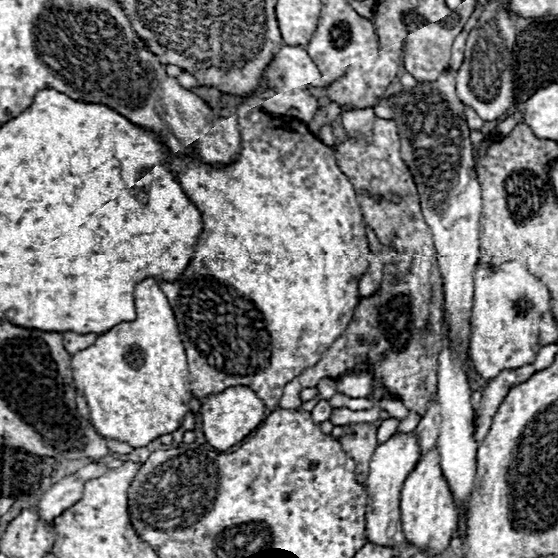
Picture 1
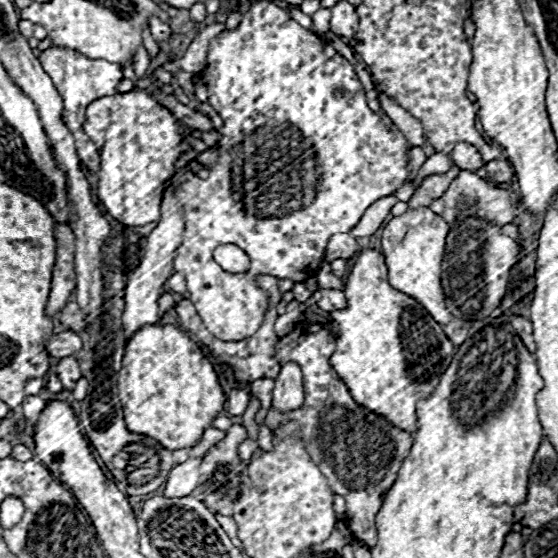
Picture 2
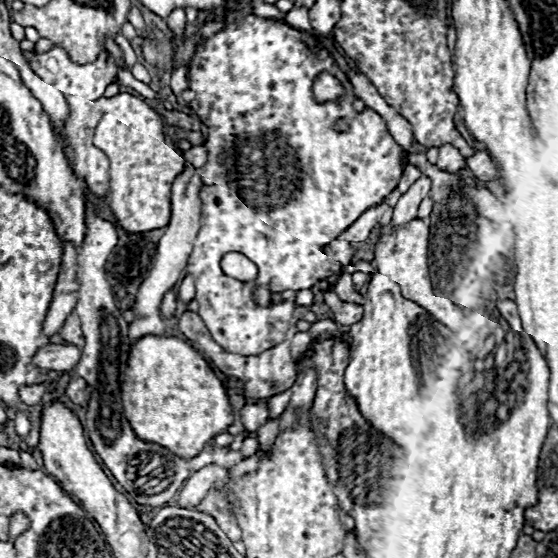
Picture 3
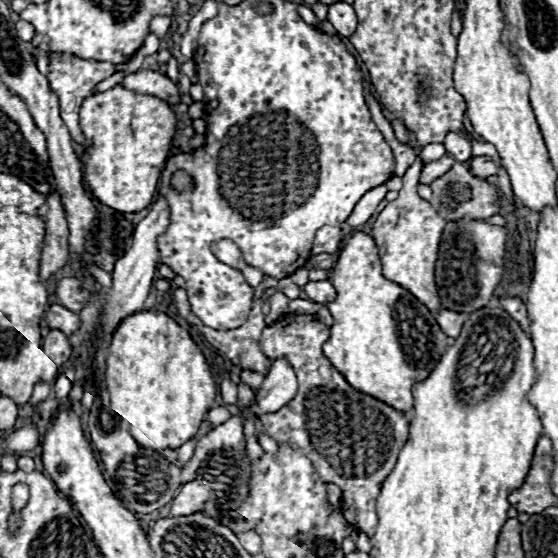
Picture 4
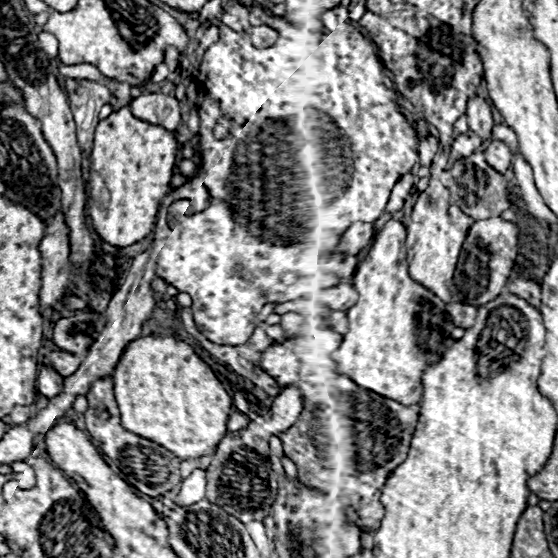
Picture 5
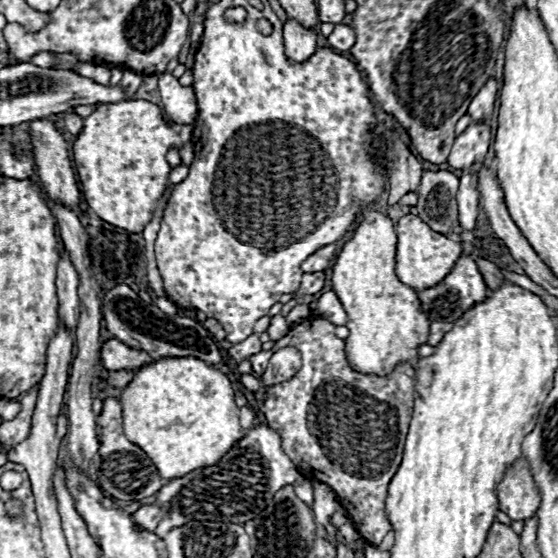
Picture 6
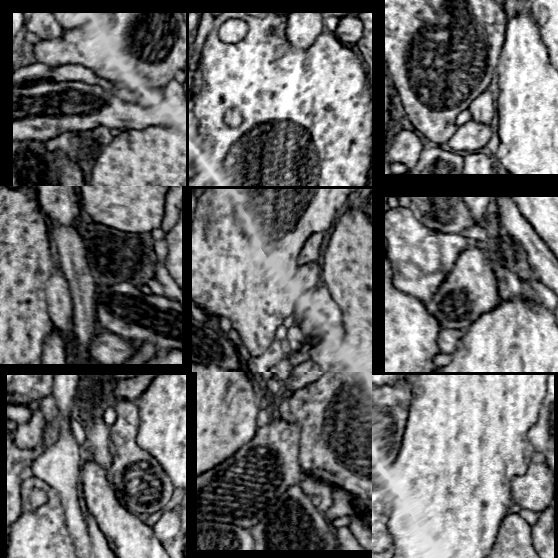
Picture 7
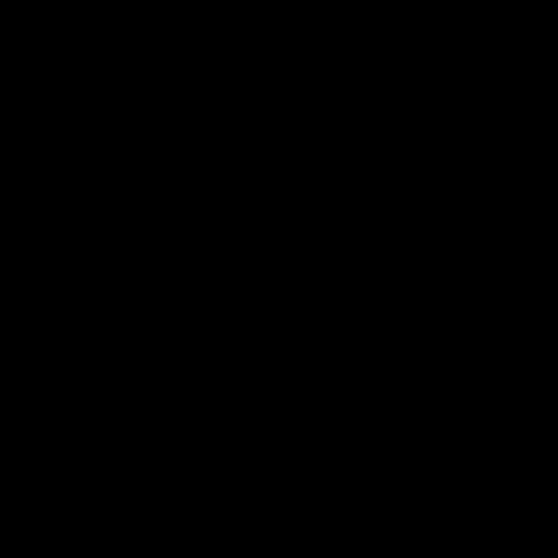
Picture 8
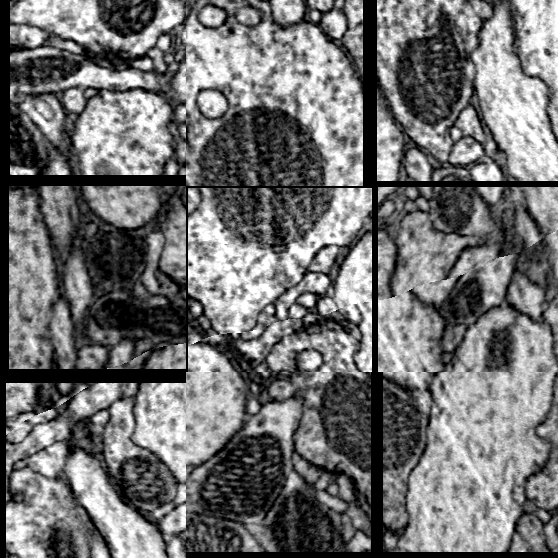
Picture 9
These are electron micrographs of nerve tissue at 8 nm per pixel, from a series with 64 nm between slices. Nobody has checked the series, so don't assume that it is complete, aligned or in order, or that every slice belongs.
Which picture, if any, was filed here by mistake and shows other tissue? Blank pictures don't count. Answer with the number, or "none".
1

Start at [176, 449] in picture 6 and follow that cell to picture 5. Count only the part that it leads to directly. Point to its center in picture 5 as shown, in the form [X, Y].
[170, 397]

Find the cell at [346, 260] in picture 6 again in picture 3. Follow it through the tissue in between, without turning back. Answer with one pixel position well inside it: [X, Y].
[402, 366]

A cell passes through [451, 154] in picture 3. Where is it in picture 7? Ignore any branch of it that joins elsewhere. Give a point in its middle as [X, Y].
[482, 108]

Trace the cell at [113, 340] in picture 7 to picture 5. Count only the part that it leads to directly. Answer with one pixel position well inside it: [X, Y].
[66, 363]

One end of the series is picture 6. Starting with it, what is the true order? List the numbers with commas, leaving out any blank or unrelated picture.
6, 7, 9, 5, 4, 2, 3

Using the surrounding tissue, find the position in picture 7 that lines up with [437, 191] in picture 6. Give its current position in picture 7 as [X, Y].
[438, 164]

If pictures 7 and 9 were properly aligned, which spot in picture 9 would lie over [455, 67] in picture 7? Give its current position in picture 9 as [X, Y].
[439, 77]

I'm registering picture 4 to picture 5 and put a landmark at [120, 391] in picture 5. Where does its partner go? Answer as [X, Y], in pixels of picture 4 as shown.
[111, 375]

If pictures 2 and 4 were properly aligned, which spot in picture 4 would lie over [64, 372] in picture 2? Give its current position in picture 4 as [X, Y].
[52, 349]

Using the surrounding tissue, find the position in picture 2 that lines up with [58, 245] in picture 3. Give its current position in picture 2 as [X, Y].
[53, 233]

